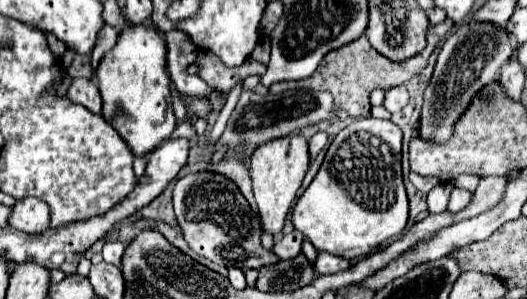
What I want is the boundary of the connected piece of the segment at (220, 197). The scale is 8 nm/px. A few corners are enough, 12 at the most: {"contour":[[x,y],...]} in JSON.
{"contour":[[187,173],[173,209],[187,245],[227,269],[279,257],[239,187]]}

